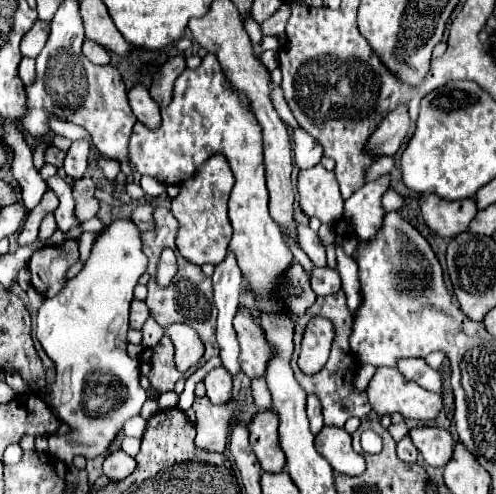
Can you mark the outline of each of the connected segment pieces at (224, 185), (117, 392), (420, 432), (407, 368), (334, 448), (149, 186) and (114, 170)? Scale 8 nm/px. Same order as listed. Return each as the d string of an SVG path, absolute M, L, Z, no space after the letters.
M223 155L209 157L191 179L181 185L181 193L173 199L171 211L179 221L177 249L179 253L195 265L217 265L225 259L231 241L231 223L227 217L227 201L233 189L233 173Z
M115 219L103 229L101 235L97 235L83 269L71 281L67 281L67 285L53 299L45 299L37 311L37 339L57 367L55 383L45 385L41 395L55 415L59 415L61 421L71 427L71 433L49 435L48 446L49 451L67 465L71 465L75 455L85 455L87 459L105 455L115 435L123 429L123 423L139 415L143 403L147 401L147 391L139 385L139 363L127 355L125 339L129 329L129 303L133 301L133 289L139 277L147 271L147 263L149 261L143 253L139 227L131 219Z
M415 427L409 431L415 447L431 467L445 467L451 461L455 441L441 427Z
M399 359L397 361L397 369L401 371L403 377L407 377L409 381L415 381L419 383L421 387L433 391L433 393L439 393L443 395L443 377L439 371L431 369L425 359Z
M321 429L321 433L315 437L315 449L329 461L335 473L355 477L367 469L363 455L353 451L351 435L345 429Z
M142 176L140 186L149 197L159 197L159 195L165 193L165 189L167 189L165 183L161 183L161 181L157 181L155 177L151 176Z
M99 158L98 159L98 166L105 173L105 177L109 179L109 183L115 183L115 178L117 173L120 172L120 163L113 159L105 159Z

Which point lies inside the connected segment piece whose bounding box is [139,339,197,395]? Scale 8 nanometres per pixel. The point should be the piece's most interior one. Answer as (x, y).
(157, 365)

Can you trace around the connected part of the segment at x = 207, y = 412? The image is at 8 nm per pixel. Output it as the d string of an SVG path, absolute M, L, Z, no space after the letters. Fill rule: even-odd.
M197 397L193 403L197 413L197 437L195 445L205 451L223 453L231 435L231 423L239 421L241 405L233 399L225 405L213 405L207 397Z

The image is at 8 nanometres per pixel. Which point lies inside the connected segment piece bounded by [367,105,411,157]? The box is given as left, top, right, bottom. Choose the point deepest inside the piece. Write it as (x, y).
(387, 139)

